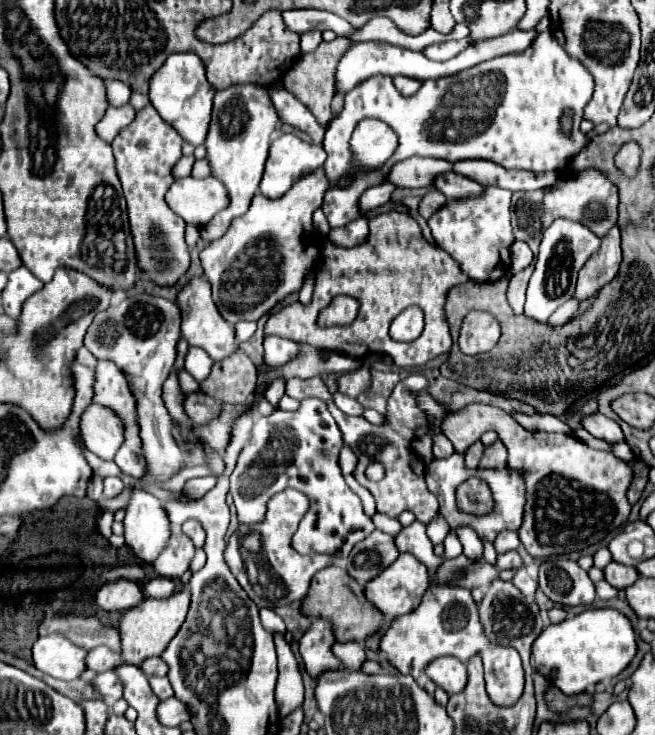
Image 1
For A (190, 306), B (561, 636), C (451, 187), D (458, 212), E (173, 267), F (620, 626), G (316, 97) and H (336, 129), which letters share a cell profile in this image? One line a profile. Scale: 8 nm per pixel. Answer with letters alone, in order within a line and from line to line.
A
B F
C
D
E
G
H

